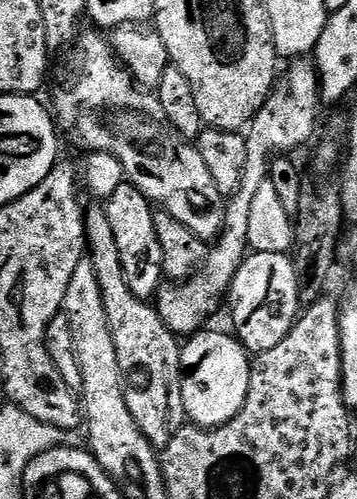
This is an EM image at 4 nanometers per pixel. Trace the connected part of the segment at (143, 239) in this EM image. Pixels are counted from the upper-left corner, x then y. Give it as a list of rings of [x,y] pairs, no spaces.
[[[124,184],[117,188],[117,192],[113,192],[113,196],[105,199],[105,205],[117,236],[117,248],[121,248],[121,268],[125,268],[125,280],[133,296],[144,300],[154,299],[164,285],[165,275],[152,202],[137,187]]]

